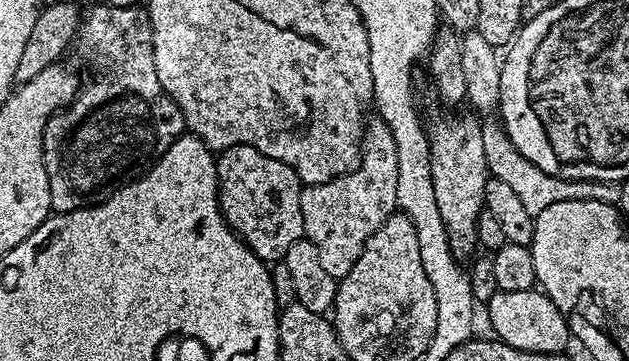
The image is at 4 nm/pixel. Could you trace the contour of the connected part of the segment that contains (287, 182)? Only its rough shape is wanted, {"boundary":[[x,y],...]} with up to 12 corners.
{"boundary":[[252,145],[216,159],[218,208],[263,261],[306,233],[304,186]]}

